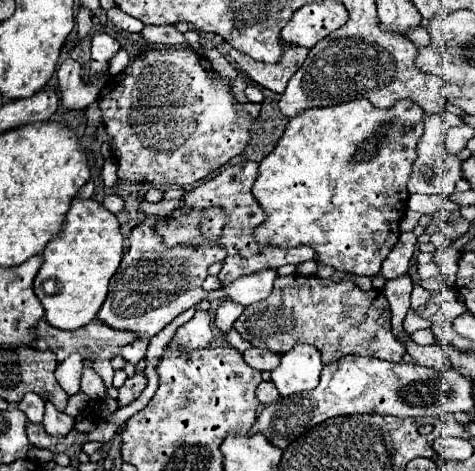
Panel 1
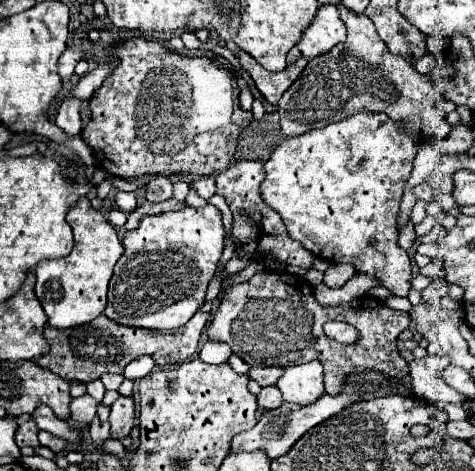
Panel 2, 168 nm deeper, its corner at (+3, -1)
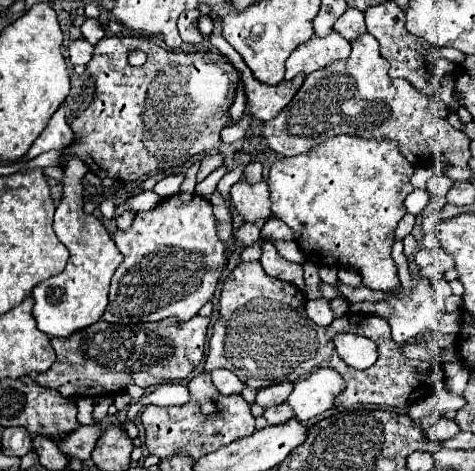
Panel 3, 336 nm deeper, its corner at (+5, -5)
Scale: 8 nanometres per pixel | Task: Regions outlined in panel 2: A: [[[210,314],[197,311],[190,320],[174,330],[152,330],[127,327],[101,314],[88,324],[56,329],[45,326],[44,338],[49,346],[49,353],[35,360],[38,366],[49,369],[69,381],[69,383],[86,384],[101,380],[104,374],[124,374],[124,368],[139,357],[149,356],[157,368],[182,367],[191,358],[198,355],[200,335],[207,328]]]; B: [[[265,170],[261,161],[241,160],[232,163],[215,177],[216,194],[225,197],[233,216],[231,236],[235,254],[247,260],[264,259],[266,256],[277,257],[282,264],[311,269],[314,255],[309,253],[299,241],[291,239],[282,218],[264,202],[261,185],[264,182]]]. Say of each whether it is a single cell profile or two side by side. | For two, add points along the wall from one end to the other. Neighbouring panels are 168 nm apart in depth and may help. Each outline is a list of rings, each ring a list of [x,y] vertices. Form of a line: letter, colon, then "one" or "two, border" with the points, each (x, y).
A: one
B: one

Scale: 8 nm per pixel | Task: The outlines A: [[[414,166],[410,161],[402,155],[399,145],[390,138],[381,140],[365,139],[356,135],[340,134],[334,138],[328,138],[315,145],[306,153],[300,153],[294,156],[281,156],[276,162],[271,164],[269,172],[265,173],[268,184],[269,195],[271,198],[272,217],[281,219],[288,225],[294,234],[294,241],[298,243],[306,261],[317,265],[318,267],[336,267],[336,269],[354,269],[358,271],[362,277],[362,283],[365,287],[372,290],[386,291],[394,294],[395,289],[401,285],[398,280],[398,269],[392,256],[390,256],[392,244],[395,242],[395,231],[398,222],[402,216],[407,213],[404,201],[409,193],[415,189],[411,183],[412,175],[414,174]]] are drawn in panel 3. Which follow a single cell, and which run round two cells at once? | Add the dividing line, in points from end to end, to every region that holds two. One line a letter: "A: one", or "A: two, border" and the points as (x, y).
A: one

